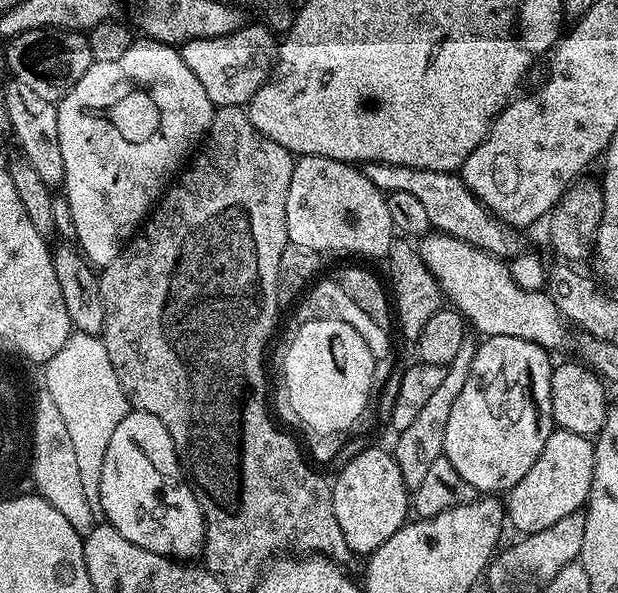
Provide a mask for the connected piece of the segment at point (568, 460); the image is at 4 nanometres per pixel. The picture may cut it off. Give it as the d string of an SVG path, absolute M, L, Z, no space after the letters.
M555 428L549 434L537 462L529 466L529 474L517 482L505 496L505 516L519 534L530 534L553 526L565 514L580 511L590 494L594 474L594 443L588 437Z

